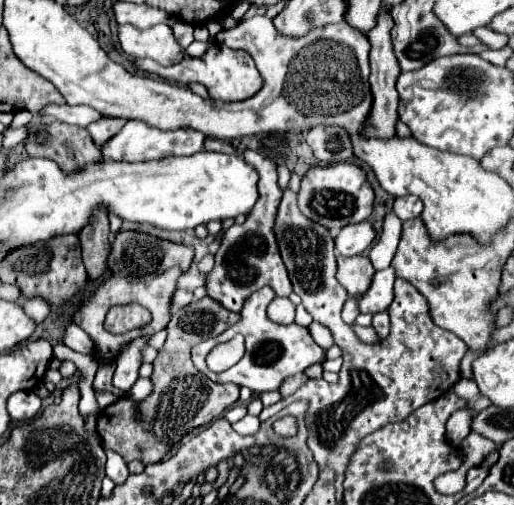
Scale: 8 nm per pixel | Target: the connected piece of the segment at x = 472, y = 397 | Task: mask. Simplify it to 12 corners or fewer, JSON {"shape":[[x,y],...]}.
{"shape":[[459,379],[451,391],[471,403],[475,411],[491,405],[471,379]]}

